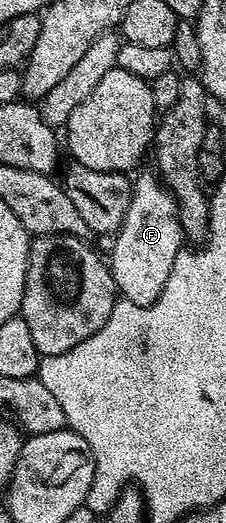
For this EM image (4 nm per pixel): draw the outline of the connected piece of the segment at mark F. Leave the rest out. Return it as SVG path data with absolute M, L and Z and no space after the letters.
M154 171L142 172L138 173L139 177L134 177L125 222L119 227L119 231L114 233L115 245L111 248L111 256L109 255L109 267L118 295L139 308L149 308L153 302L157 302L161 290L165 290L165 282L169 282L169 274L173 274L173 262L177 262L177 254L184 247L185 237L179 221L179 207L175 205L175 195Z

